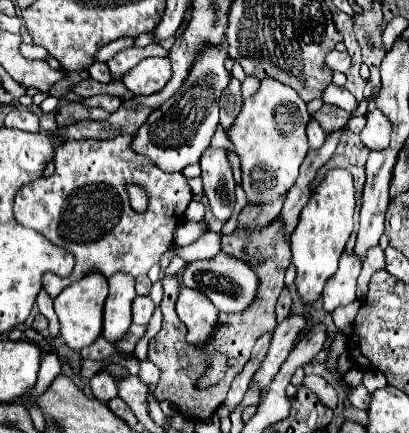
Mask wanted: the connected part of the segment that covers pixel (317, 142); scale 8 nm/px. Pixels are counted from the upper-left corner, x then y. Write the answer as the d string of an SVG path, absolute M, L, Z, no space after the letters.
M310 121L308 123L308 145L310 145L310 149L312 151L320 149L324 145L324 139L326 139L326 135L324 135L322 127L316 121Z

